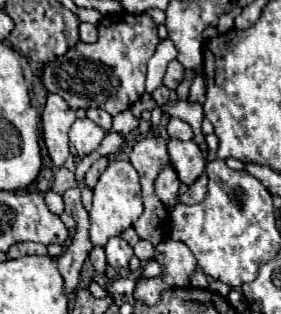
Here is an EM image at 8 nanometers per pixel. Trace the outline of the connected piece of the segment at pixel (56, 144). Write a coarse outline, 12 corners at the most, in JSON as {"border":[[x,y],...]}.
{"border":[[49,94],[41,118],[53,164],[69,158],[67,132],[75,112]]}

